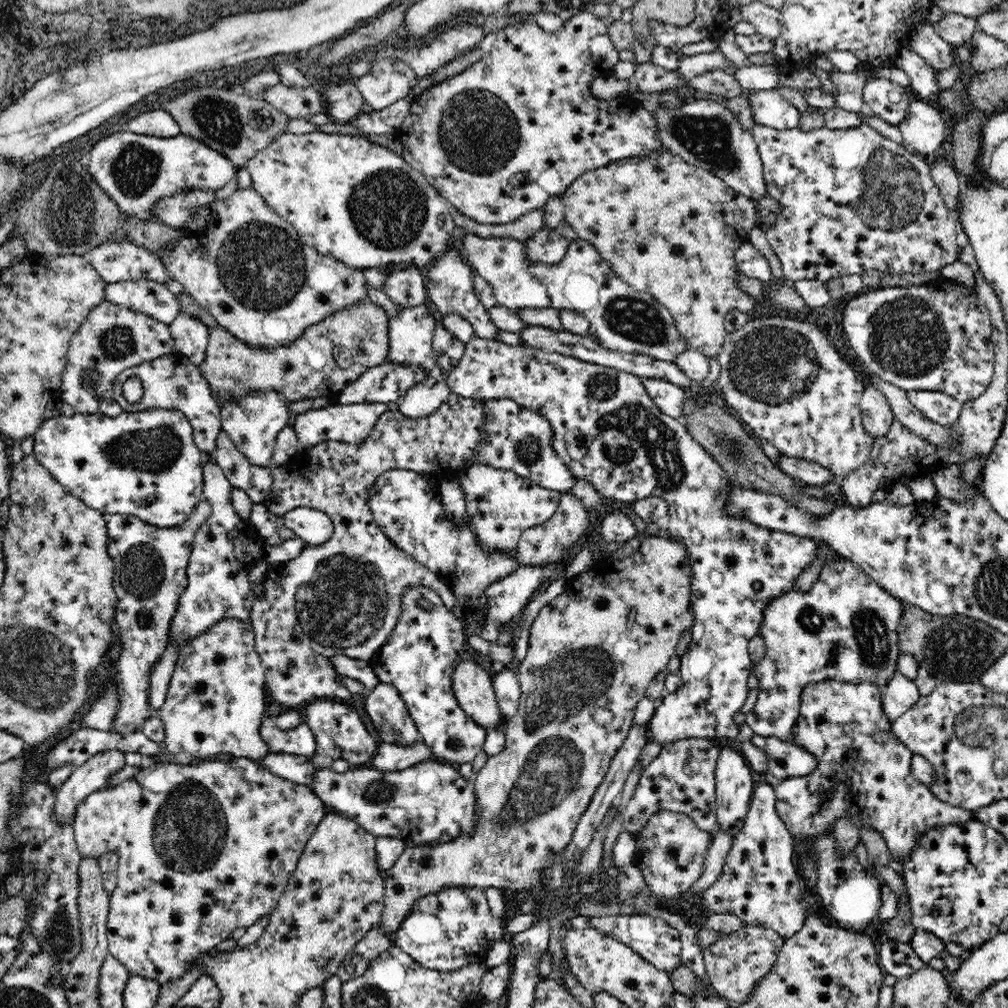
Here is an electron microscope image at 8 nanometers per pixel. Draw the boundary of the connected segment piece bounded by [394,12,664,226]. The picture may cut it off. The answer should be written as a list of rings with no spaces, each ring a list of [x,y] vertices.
[[[580,12],[578,16],[570,18],[564,22],[564,26],[554,32],[548,34],[544,32],[540,26],[528,26],[528,24],[520,24],[520,26],[508,26],[502,32],[498,32],[498,40],[494,42],[490,54],[486,58],[482,58],[482,62],[470,66],[468,70],[438,82],[434,88],[430,88],[428,92],[420,94],[410,108],[410,114],[406,116],[406,120],[402,122],[402,126],[396,130],[396,138],[402,144],[402,158],[414,168],[418,170],[430,184],[434,190],[438,190],[448,204],[454,206],[454,210],[458,214],[462,214],[464,218],[476,222],[476,224],[484,224],[484,226],[500,226],[500,224],[512,224],[516,222],[520,216],[528,214],[530,210],[536,208],[544,208],[554,196],[550,192],[546,192],[544,186],[540,186],[540,176],[548,170],[556,170],[560,182],[562,182],[562,192],[566,192],[580,176],[584,176],[586,172],[592,172],[596,168],[604,168],[606,164],[612,164],[616,160],[628,160],[628,158],[644,158],[650,156],[652,152],[664,152],[664,146],[660,146],[660,134],[656,134],[658,122],[656,118],[638,104],[638,98],[632,98],[628,94],[624,94],[622,98],[616,98],[614,102],[608,100],[598,100],[592,96],[592,82],[598,76],[610,74],[614,64],[620,62],[620,50],[614,48],[614,42],[610,42],[612,38],[608,36],[608,28],[602,24],[600,18],[596,18],[592,12]]]

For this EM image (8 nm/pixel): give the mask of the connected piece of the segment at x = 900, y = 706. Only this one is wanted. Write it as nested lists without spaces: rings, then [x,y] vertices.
[[[896,674],[886,684],[886,688],[882,688],[882,692],[884,692],[882,710],[884,710],[884,716],[890,718],[890,722],[898,720],[904,712],[908,712],[922,698],[916,682],[904,674]]]

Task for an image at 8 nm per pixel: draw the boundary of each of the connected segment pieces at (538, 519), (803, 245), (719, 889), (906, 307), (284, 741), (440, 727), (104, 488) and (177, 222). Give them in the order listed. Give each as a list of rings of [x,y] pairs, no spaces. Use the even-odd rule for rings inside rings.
[[[490,464],[472,466],[460,478],[460,488],[466,494],[466,510],[472,520],[474,536],[488,552],[510,552],[518,548],[522,532],[546,524],[546,520],[556,514],[562,498],[562,492],[542,488],[516,472],[504,472]]]
[[[756,124],[754,128],[754,140],[764,164],[764,182],[768,196],[774,198],[780,204],[780,218],[776,220],[774,226],[766,230],[768,242],[778,254],[782,266],[784,266],[784,278],[788,282],[796,280],[818,280],[822,284],[828,284],[828,280],[840,280],[844,276],[852,274],[868,274],[872,270],[878,270],[886,276],[890,274],[922,274],[922,272],[940,272],[946,264],[952,264],[960,258],[960,246],[958,246],[958,236],[956,236],[956,214],[948,210],[944,204],[944,198],[940,196],[940,188],[932,178],[932,166],[926,158],[914,154],[912,150],[884,138],[880,132],[872,130],[868,124],[856,126],[856,128],[846,128],[846,130],[830,130],[830,128],[820,128],[812,132],[802,132],[802,130],[786,130],[786,132],[776,132],[772,128]]]
[[[762,782],[750,802],[750,810],[744,822],[742,832],[736,836],[736,840],[732,842],[732,850],[728,854],[728,860],[724,864],[724,872],[722,876],[716,880],[716,884],[712,884],[710,890],[706,890],[702,894],[700,906],[702,912],[706,916],[714,916],[714,914],[734,914],[738,918],[742,918],[746,922],[746,926],[760,926],[766,930],[774,930],[778,932],[784,940],[792,938],[796,932],[802,930],[804,926],[804,910],[806,910],[806,900],[802,900],[802,882],[800,882],[800,874],[796,868],[796,846],[794,846],[794,836],[788,832],[784,820],[778,816],[776,812],[776,790],[774,784],[770,782]]]
[[[938,280],[928,286],[870,288],[850,298],[842,310],[842,328],[862,358],[862,364],[880,380],[898,386],[904,392],[944,392],[962,404],[980,398],[992,384],[996,368],[996,350],[992,342],[992,322],[988,308],[980,302],[978,292],[952,280]]]
[[[264,718],[262,726],[260,726],[260,734],[268,742],[268,746],[274,754],[278,752],[278,754],[310,758],[314,752],[318,752],[318,742],[306,722],[302,726],[296,726],[294,730],[286,732],[286,730],[280,730],[272,718]]]
[[[416,586],[416,588],[406,588],[402,594],[400,624],[396,624],[396,628],[392,630],[392,636],[388,636],[388,640],[378,648],[378,652],[372,660],[366,660],[374,668],[376,680],[384,686],[392,686],[406,702],[410,716],[416,722],[418,732],[422,734],[422,742],[432,756],[430,760],[436,760],[442,764],[452,764],[456,768],[462,764],[472,764],[474,758],[482,752],[486,736],[488,736],[488,730],[482,728],[480,724],[476,724],[462,710],[462,706],[454,694],[454,672],[458,670],[456,666],[458,666],[464,644],[466,644],[466,632],[464,632],[464,626],[456,614],[456,610],[448,610],[442,596],[438,596],[434,590]],[[422,598],[432,604],[430,610],[424,610],[418,604]]]
[[[150,408],[144,412],[122,412],[116,418],[106,414],[74,414],[44,420],[34,438],[36,460],[88,508],[102,514],[130,514],[156,528],[176,528],[204,500],[204,452],[196,444],[196,434],[184,412]]]
[[[188,192],[162,200],[160,204],[154,206],[152,212],[162,222],[162,226],[172,226],[182,230],[194,216],[194,210],[210,206],[214,200],[216,198],[212,192]]]

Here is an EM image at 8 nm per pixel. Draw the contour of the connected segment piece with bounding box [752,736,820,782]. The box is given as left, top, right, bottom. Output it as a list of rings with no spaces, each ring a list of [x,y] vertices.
[[[754,736],[752,742],[770,754],[770,766],[764,772],[770,780],[786,780],[792,776],[808,776],[818,766],[818,756],[798,744],[786,744],[778,738]]]

